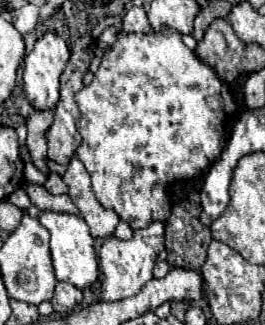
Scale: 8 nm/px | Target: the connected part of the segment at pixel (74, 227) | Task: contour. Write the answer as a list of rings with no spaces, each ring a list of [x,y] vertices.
[[[43,211],[39,221],[51,233],[51,258],[57,280],[69,282],[80,290],[91,289],[93,283],[99,279],[99,263],[95,253],[95,241],[89,233],[87,223],[81,217],[53,211]]]

